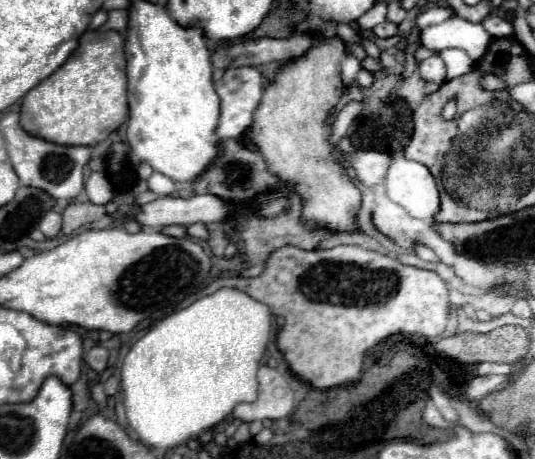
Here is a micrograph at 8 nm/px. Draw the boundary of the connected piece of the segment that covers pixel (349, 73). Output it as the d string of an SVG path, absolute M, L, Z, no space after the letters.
M347 53L343 59L343 69L341 69L341 77L345 83L351 83L357 77L357 71L361 69L359 59L353 53Z

